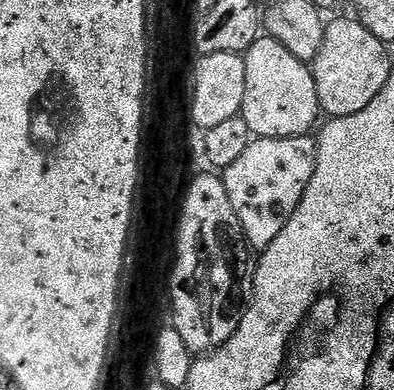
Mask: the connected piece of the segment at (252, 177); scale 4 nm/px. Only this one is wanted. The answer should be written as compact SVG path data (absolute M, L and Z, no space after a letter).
M312 136L259 137L250 140L247 151L223 170L227 199L239 215L244 240L256 251L263 251L287 227L299 207L317 162L317 143Z

